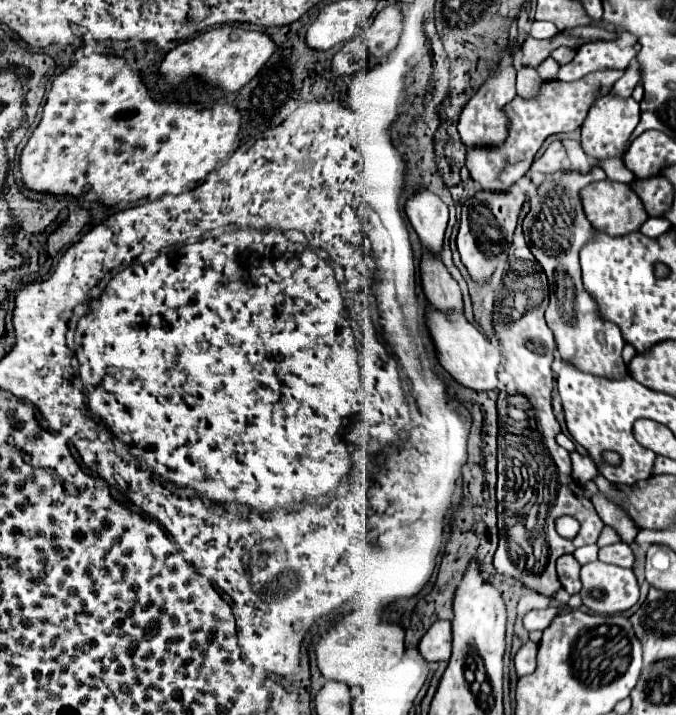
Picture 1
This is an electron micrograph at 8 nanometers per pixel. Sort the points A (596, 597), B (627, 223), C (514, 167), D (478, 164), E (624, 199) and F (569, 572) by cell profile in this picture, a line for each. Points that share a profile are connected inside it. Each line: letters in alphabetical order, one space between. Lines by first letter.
A
B E
C D
F

